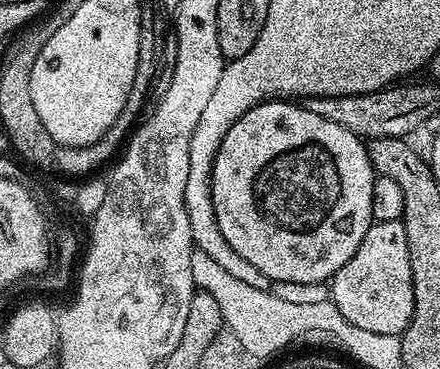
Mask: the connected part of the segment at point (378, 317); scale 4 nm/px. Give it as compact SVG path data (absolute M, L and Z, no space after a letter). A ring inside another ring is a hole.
M404 221L374 222L355 256L343 264L331 279L331 300L363 332L400 336L413 315L413 277L411 256Z

